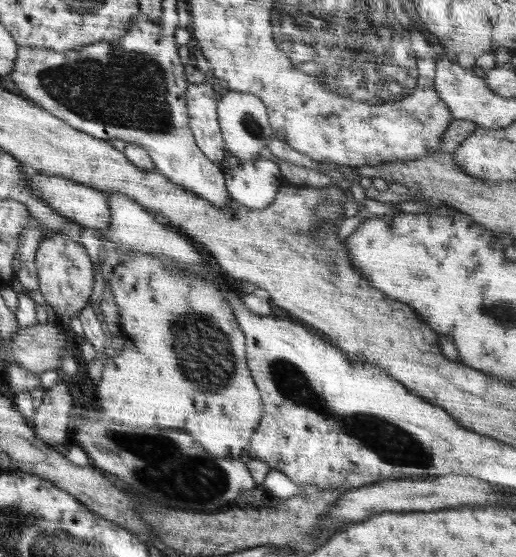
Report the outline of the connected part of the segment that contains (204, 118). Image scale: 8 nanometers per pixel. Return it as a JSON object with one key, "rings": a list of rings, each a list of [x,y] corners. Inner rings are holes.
{"rings":[[[210,78],[201,84],[188,83],[186,93],[189,127],[199,150],[213,163],[225,170],[225,145],[218,124],[218,110],[215,98],[219,89]]]}

